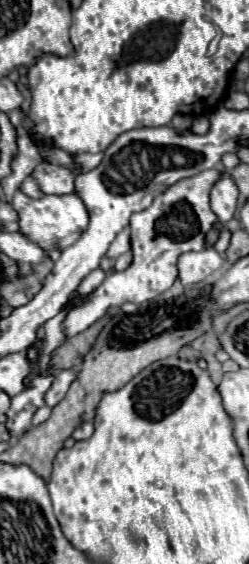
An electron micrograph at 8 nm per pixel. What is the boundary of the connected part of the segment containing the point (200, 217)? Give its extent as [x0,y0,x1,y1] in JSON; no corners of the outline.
[63,168,221,336]

